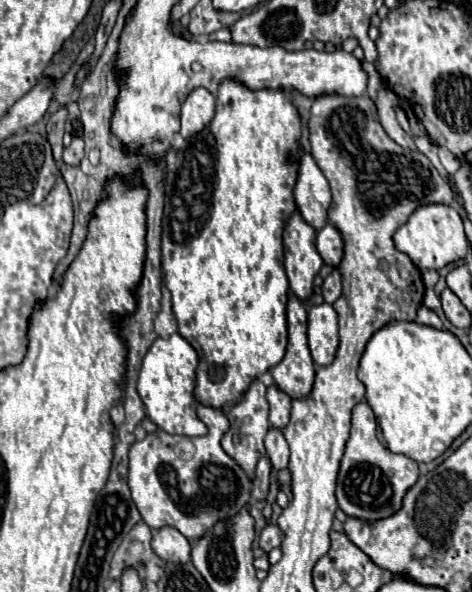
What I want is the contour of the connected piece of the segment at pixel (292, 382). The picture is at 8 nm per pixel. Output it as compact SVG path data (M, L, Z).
M290 295L288 299L288 347L284 359L270 369L274 383L290 399L308 397L314 381L314 361L306 339L306 309Z

